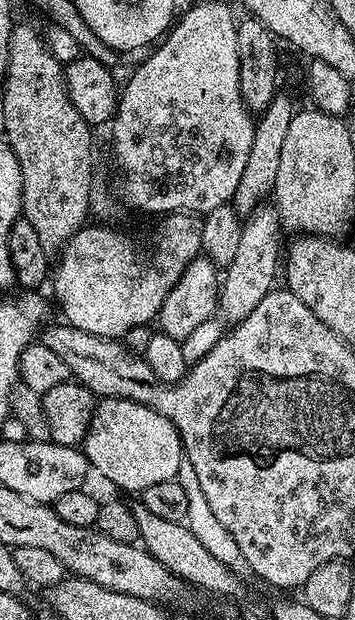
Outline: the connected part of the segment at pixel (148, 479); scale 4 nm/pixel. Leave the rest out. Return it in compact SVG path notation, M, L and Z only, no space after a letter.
M108 396L100 399L95 406L95 413L89 422L89 430L81 445L81 450L87 455L87 463L95 468L111 484L116 484L123 492L142 492L157 482L169 482L179 475L179 467L185 459L183 443L179 437L179 431L157 410L149 406L141 406L141 402L133 402L125 398L113 398Z

